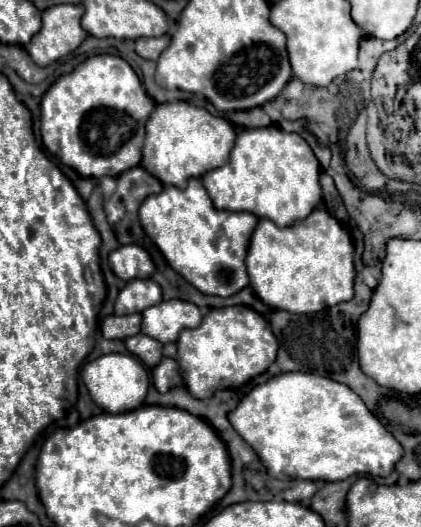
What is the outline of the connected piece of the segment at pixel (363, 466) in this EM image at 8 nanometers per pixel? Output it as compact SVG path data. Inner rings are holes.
M291 371L271 377L239 401L239 405L229 413L229 421L235 431L255 449L261 463L267 467L267 473L271 473L275 479L341 481L357 473L387 477L399 457L403 457L403 447L399 441L365 407L361 397L351 387L315 373Z

